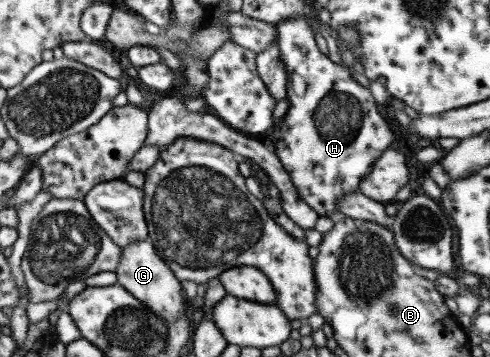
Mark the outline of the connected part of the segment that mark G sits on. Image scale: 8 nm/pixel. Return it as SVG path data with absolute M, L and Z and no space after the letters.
M130 241L128 245L120 247L118 265L114 269L116 283L120 284L132 297L141 301L152 313L156 313L168 326L178 319L178 315L184 312L183 290L180 282L172 273L172 270L158 257L152 242Z

